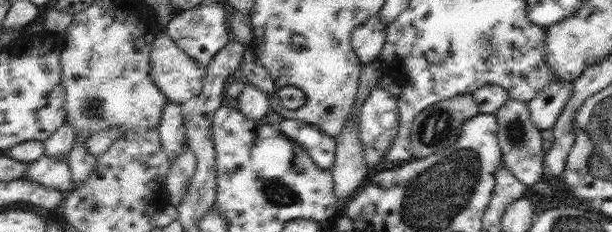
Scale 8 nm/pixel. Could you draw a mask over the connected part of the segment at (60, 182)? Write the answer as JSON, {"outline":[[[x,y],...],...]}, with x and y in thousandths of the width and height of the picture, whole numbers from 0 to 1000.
{"outline":[[[67,672],[62,690],[49,703],[47,728],[38,746],[38,767],[57,776],[83,810],[93,810],[105,832],[119,810],[111,681]]]}

